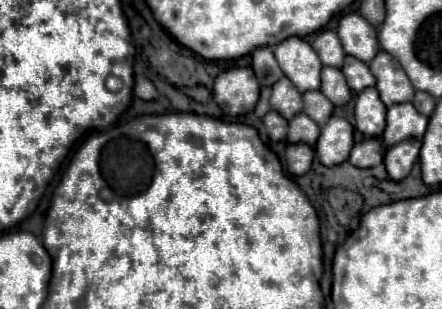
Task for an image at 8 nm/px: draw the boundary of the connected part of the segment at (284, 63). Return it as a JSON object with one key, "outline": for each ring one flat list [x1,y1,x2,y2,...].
{"outline":[[297,36,287,38,273,46,273,54,283,74,297,86,297,90,301,92,319,90,323,64,309,42]]}

